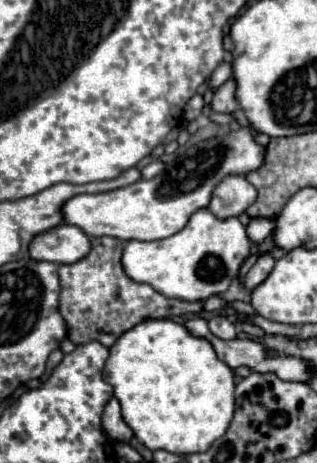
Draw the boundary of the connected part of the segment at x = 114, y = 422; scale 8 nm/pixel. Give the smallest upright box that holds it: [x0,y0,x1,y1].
[103,397,133,443]

